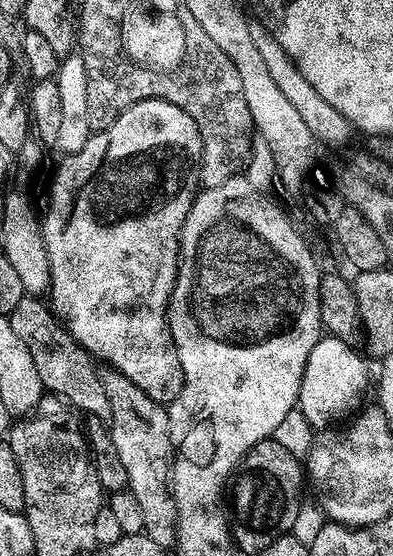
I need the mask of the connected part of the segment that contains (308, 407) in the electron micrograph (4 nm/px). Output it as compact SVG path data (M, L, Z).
M324 335L313 347L308 363L305 364L298 408L314 429L329 428L361 406L360 401L368 385L368 369L363 359L349 345L345 338Z

